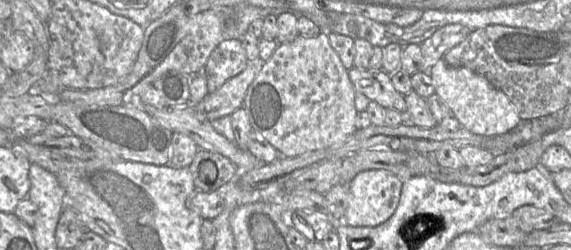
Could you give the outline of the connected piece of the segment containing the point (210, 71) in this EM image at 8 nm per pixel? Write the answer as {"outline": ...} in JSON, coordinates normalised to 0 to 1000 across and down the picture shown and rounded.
{"outline":[[[391,160],[370,212],[354,292],[363,316],[364,368],[373,372],[396,324],[420,296],[436,240],[420,160]]]}

